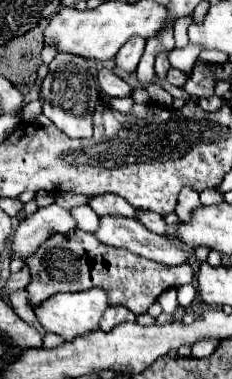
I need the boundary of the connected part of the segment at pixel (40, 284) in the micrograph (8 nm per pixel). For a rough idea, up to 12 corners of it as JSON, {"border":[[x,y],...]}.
{"border":[[91,232],[53,234],[25,260],[33,308],[99,286],[135,314],[171,286],[173,268],[105,246]]}

